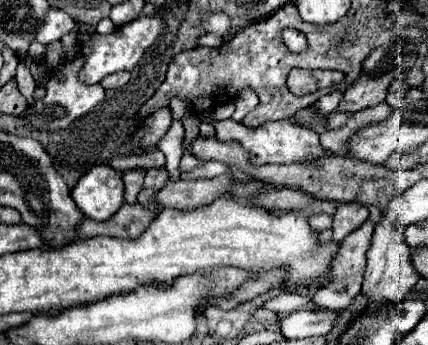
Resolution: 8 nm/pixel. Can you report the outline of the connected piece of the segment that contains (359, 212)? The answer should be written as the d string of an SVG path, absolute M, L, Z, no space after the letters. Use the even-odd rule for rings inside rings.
M350 202L350 204L340 204L336 214L334 214L334 226L332 226L332 242L342 242L354 228L358 228L364 220L368 218L368 208Z

